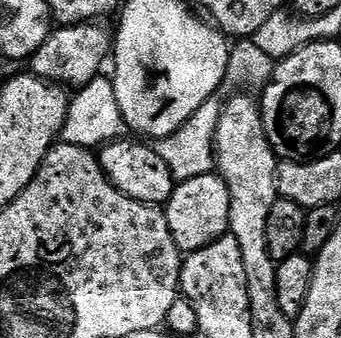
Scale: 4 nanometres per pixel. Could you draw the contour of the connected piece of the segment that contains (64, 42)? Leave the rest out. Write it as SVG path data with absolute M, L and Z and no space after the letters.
M103 24L61 25L53 28L52 34L38 47L30 59L30 72L33 77L65 91L79 91L93 79L101 76L104 60L109 60L114 49L114 37L103 29Z

